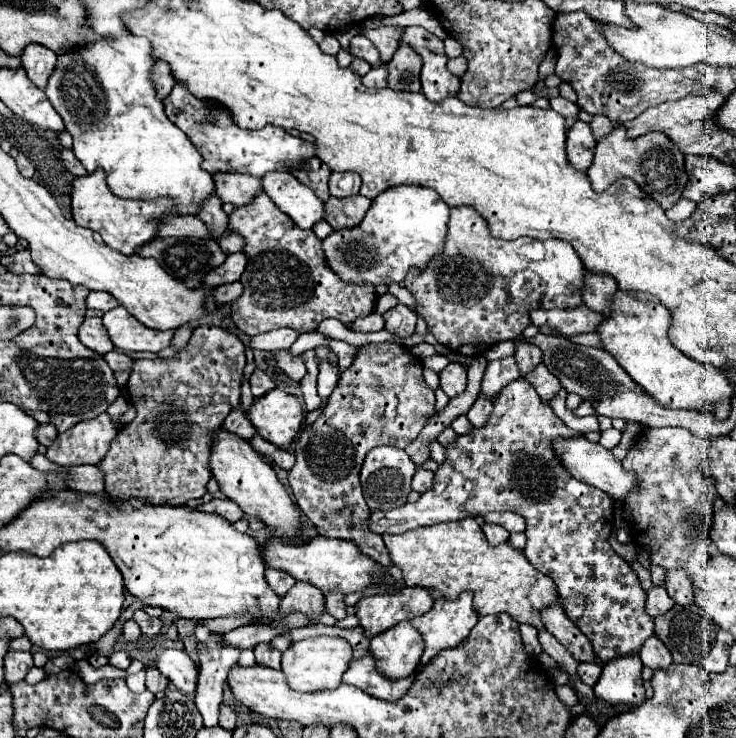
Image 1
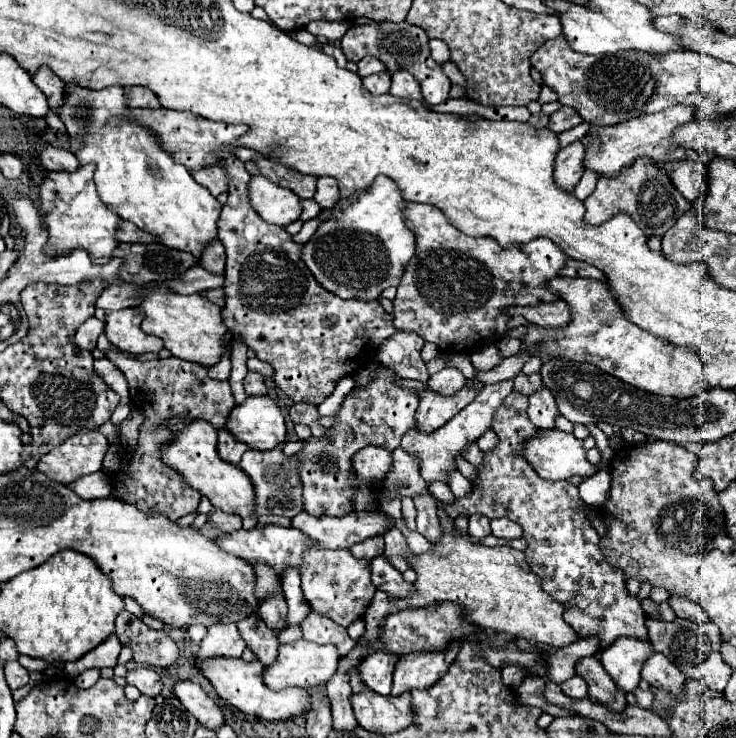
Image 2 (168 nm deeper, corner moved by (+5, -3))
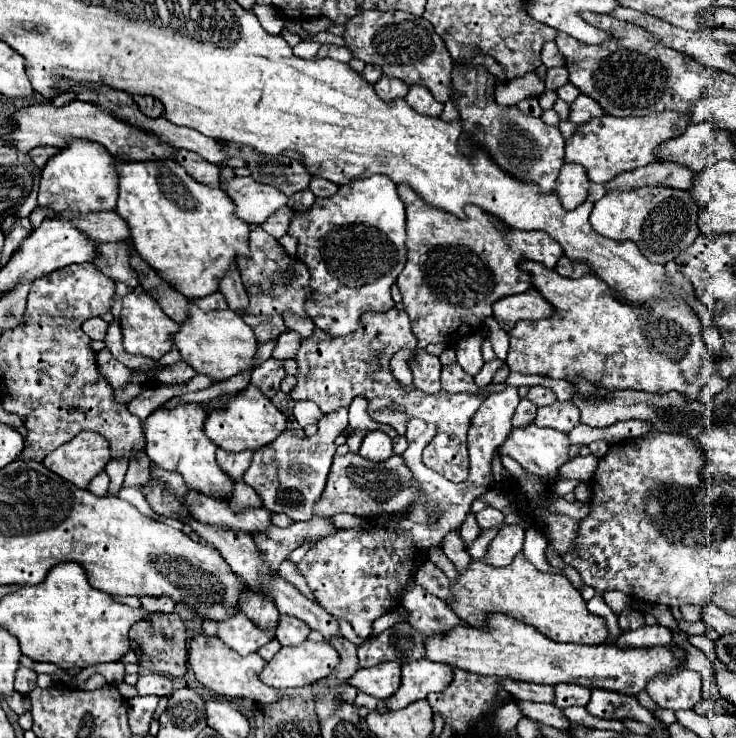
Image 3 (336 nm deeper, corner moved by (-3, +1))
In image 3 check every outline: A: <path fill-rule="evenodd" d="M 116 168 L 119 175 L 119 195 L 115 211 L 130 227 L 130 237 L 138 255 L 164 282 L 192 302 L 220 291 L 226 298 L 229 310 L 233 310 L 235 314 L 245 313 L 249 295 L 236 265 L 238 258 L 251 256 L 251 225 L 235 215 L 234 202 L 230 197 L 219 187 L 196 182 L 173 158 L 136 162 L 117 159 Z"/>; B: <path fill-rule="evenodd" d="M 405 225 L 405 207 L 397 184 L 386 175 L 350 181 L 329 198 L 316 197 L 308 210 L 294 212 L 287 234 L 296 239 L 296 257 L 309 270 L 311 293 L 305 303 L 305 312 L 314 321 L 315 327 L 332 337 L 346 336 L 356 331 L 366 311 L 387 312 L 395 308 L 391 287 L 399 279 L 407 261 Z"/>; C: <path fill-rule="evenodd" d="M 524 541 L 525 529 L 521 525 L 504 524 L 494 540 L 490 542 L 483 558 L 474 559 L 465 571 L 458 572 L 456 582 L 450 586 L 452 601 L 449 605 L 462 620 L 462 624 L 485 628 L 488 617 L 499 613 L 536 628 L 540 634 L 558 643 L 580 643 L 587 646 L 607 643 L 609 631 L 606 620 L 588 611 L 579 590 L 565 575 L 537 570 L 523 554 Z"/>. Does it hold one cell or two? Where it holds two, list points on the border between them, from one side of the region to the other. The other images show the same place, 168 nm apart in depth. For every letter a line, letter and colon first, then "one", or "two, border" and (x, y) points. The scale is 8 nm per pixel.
A: two, border (235, 266), (219, 280), (219, 290)
B: one
C: two, border (522, 553), (519, 553), (508, 565), (501, 567), (492, 565), (482, 558)

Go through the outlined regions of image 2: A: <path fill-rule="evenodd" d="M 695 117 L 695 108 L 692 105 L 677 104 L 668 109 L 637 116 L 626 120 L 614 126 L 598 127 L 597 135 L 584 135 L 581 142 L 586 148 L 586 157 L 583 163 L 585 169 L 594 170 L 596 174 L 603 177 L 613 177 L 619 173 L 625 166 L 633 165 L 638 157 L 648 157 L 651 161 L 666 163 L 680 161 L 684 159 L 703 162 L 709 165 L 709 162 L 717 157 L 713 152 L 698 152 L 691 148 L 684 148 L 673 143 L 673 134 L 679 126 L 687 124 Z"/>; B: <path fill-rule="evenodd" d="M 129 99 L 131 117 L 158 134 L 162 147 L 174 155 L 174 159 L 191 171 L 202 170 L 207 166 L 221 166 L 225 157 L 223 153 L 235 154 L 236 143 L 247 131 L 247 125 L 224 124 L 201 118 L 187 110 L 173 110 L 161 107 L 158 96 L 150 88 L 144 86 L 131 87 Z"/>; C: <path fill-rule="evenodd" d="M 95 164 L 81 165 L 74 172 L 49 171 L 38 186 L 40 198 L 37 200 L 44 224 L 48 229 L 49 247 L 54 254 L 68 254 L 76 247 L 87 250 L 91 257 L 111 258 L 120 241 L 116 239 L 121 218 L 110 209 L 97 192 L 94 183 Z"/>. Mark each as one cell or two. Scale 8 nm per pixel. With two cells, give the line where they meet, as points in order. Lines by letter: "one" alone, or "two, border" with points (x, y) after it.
A: one
B: two, border (160, 107), (138, 106), (132, 108)
C: one

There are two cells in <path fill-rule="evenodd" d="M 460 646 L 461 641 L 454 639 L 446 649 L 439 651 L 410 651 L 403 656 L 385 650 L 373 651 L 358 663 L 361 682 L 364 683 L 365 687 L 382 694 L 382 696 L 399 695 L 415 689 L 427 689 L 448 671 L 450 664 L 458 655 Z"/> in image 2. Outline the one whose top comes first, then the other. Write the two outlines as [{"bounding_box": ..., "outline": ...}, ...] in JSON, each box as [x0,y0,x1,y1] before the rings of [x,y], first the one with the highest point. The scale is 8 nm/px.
[{"bounding_box":[391,639,461,695],"outline":[[[454,639],[444,650],[410,651],[400,656],[393,673],[391,695],[427,689],[441,679],[456,659],[461,641]]]},{"bounding_box":[358,650,400,696],"outline":[[[376,650],[358,663],[361,682],[382,696],[391,695],[393,673],[400,656],[391,651]]]}]

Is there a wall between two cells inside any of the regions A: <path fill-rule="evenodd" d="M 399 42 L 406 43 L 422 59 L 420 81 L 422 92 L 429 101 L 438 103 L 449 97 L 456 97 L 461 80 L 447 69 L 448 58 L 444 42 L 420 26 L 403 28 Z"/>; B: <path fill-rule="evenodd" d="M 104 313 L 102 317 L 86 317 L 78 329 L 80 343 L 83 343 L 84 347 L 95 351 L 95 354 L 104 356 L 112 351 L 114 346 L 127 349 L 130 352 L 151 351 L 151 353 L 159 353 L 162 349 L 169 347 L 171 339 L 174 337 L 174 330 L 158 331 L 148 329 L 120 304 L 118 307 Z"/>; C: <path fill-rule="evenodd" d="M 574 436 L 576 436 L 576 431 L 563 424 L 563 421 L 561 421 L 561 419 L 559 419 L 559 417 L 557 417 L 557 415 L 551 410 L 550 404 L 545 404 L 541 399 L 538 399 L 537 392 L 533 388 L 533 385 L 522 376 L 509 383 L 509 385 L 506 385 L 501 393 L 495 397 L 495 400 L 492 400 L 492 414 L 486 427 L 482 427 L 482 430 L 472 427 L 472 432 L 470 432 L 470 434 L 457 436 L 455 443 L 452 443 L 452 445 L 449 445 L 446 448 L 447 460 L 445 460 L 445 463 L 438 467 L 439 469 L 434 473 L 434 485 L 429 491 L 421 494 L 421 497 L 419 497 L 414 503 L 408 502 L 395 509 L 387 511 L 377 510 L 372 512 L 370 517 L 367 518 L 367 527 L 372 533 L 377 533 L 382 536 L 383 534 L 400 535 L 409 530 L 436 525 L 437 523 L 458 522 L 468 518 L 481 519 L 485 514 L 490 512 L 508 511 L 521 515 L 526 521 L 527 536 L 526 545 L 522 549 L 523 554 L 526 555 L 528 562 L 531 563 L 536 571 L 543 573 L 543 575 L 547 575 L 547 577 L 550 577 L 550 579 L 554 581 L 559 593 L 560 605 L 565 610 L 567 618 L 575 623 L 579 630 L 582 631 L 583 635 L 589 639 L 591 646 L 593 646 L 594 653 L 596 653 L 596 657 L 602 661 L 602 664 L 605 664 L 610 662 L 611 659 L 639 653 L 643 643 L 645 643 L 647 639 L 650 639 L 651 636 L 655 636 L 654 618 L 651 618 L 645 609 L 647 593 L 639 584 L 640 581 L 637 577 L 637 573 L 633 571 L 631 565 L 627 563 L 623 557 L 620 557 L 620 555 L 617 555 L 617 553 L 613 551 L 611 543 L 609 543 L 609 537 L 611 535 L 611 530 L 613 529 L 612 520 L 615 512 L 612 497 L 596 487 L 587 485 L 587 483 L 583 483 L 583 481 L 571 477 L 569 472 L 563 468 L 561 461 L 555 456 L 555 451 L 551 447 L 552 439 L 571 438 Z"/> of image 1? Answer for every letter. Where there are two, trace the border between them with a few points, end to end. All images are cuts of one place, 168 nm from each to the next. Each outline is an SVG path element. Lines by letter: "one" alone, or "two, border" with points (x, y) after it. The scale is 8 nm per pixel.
A: one
B: two, border (102, 317), (102, 325), (114, 345)
C: one

